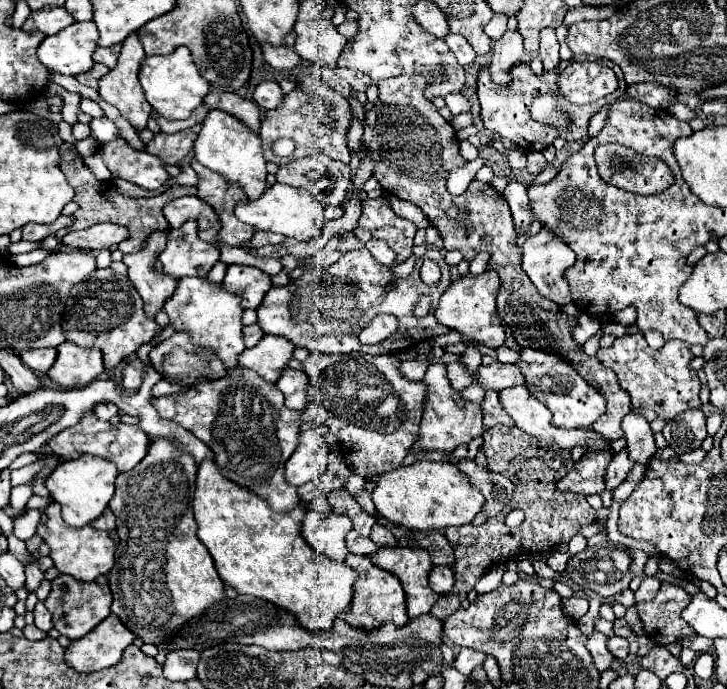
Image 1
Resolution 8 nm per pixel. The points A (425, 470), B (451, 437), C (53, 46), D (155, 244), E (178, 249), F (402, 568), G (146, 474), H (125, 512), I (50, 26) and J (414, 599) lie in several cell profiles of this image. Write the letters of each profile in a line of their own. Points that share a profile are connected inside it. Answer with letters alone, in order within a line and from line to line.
A
B
C
D
E
F J
G H
I

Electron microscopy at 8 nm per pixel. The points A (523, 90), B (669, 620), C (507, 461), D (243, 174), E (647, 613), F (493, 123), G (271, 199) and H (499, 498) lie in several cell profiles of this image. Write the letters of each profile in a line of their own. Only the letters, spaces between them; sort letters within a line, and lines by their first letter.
A F
B E
C
D
G
H

